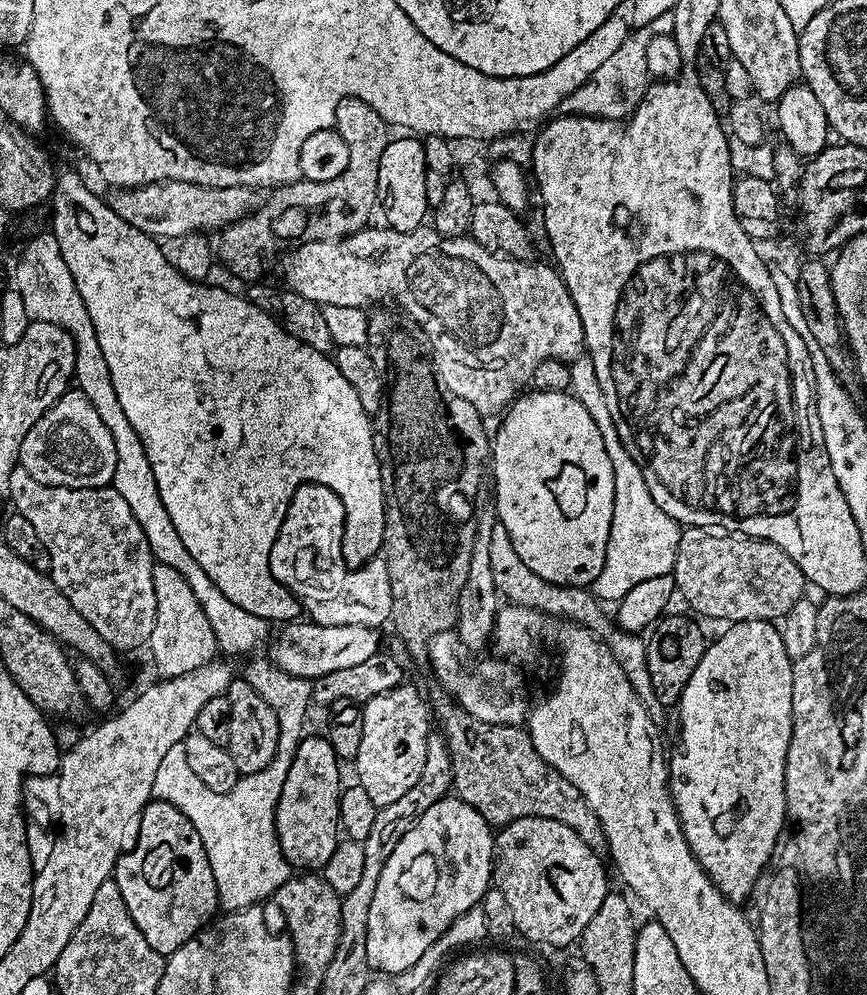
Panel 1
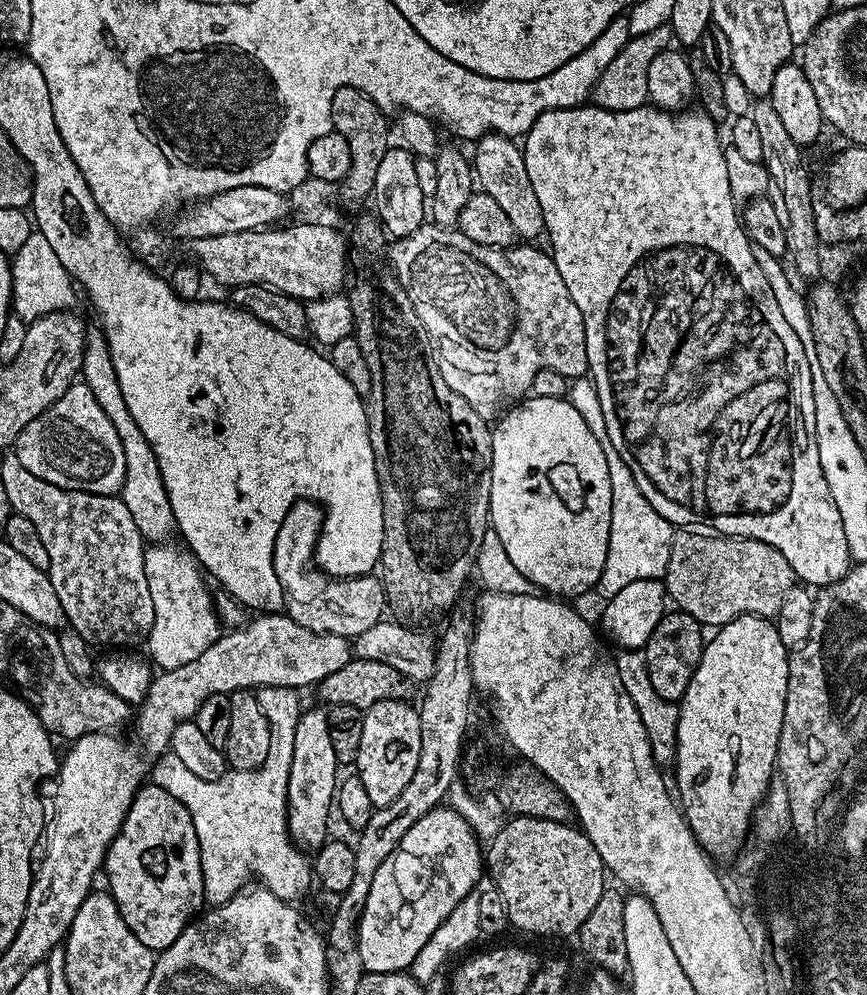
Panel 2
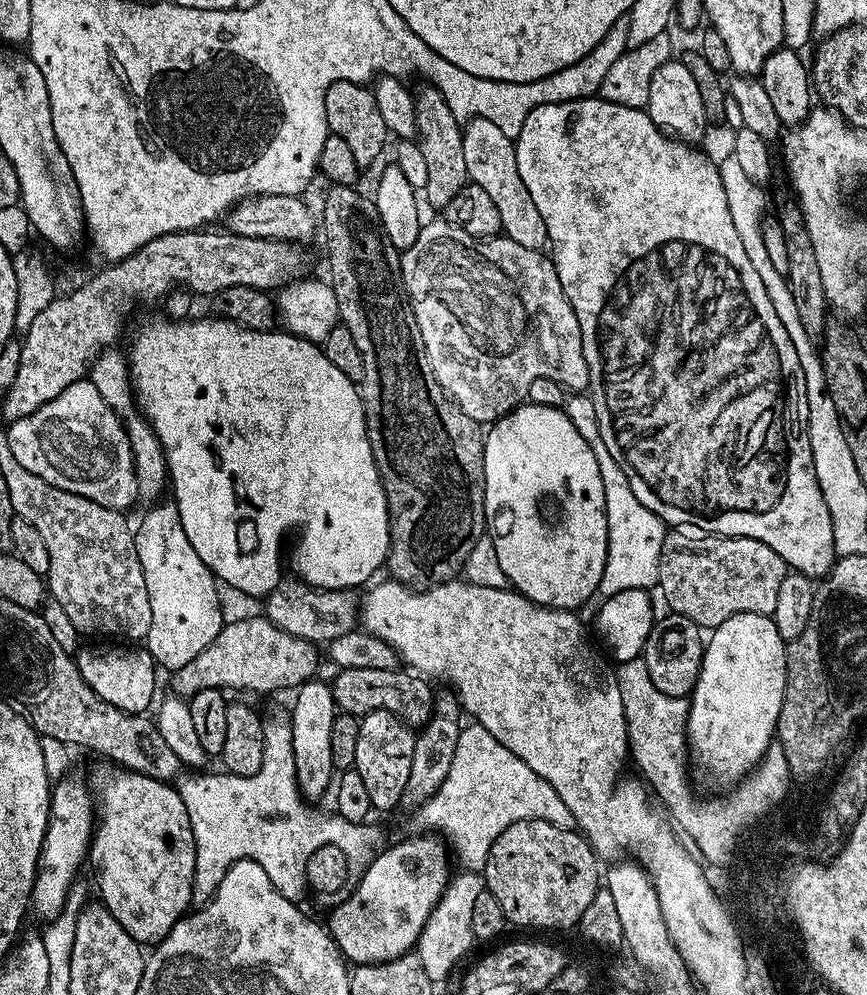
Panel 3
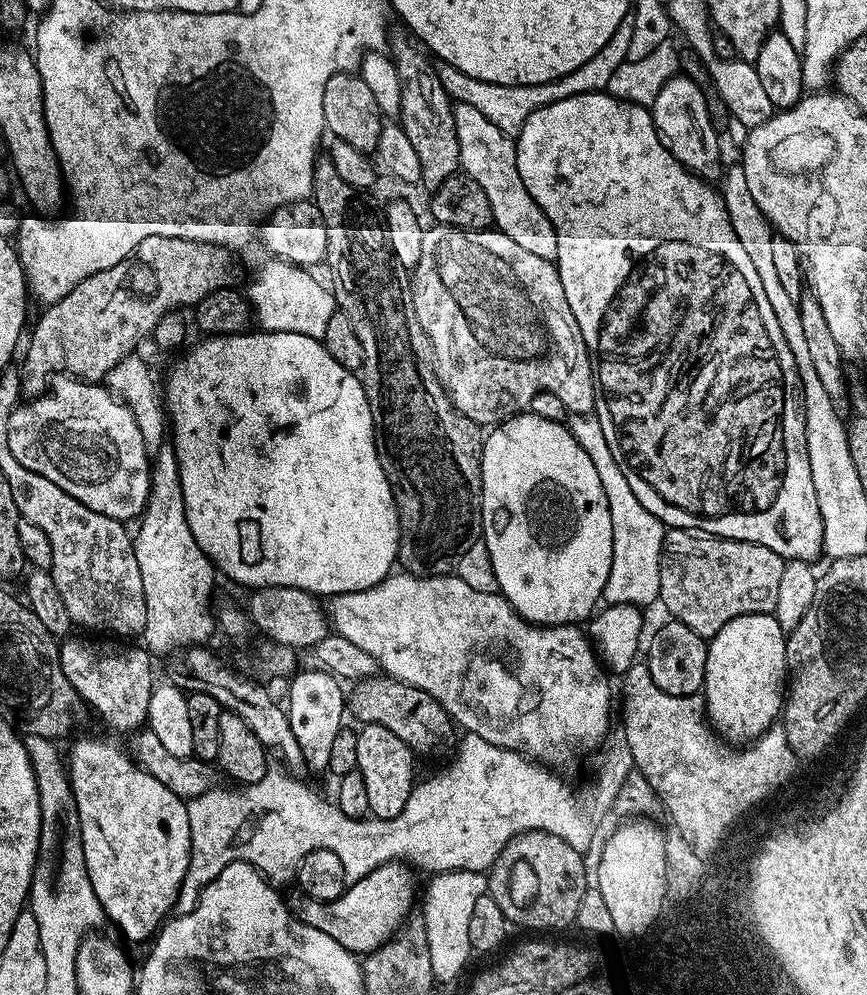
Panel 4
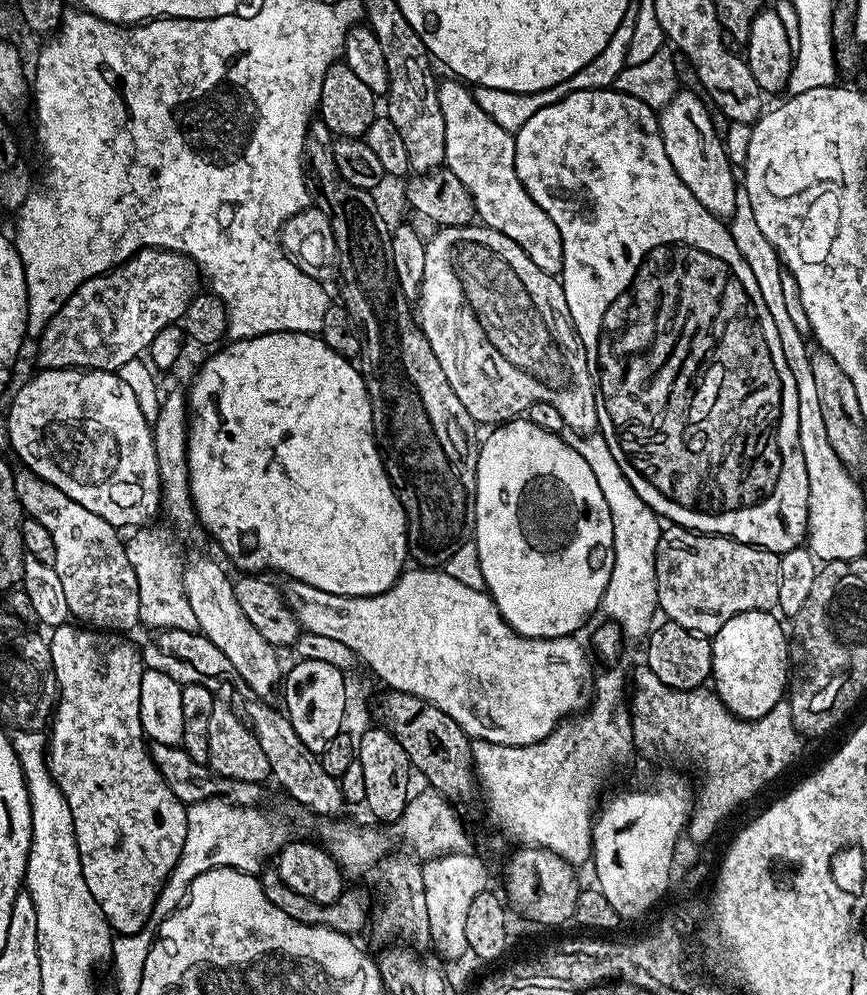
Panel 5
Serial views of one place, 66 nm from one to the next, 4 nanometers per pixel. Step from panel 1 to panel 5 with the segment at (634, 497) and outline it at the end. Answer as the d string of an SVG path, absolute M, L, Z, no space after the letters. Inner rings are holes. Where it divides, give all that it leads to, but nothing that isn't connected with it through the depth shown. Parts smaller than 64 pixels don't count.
M576 434L570 443L586 458L590 470L594 470L594 479L602 490L602 498L606 498L606 506L610 506L610 518L614 522L614 570L610 570L610 582L606 582L606 594L602 594L603 615L616 624L627 639L629 636L643 641L658 616L656 551L662 531L661 517L646 506L634 486L626 482L626 474L622 474L622 466L614 462L614 454L610 454L610 446L606 446L603 436Z

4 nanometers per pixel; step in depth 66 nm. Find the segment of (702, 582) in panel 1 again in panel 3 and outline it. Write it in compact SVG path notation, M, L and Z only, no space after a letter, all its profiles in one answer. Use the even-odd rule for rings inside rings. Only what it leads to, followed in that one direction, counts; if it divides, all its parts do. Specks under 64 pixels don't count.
M672 530L665 535L660 555L659 591L664 591L664 600L677 616L690 618L701 629L717 628L726 618L743 612L769 615L777 605L778 588L786 575L784 559L770 546L745 536L717 536L715 534L689 534L684 530Z

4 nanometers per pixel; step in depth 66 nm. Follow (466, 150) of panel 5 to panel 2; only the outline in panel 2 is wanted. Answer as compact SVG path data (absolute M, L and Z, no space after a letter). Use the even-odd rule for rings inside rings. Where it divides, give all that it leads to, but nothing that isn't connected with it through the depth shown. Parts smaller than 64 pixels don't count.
M489 134L475 141L474 180L482 192L498 202L507 217L513 222L517 237L532 242L535 236L545 235L542 206L538 206L538 197L534 195L534 186L530 186L530 174L526 174L526 162L521 145L507 136Z

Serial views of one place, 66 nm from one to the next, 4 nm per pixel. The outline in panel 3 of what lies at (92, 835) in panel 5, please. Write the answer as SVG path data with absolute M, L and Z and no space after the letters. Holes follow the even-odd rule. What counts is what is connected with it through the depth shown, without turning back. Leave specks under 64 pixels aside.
M119 643L109 644L112 644L109 648L81 647L74 656L77 670L101 700L118 706L118 710L129 714L147 713L157 699L156 672L158 673L158 665L156 661L149 654L147 647L126 646L130 648L119 648L116 645ZM107 767L96 772L98 823L90 845L90 868L92 864L96 871L96 884L100 887L98 900L110 910L130 938L137 940L141 946L155 946L166 939L192 904L196 843L190 814L186 814L179 791L171 783L143 776L140 772Z

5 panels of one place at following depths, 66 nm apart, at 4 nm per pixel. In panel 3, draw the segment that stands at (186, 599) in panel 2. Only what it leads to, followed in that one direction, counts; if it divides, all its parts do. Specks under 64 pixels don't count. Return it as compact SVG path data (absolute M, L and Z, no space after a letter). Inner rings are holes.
M155 503L145 516L144 521L135 529L138 561L142 566L142 574L146 582L146 591L150 598L151 621L146 647L153 660L161 669L173 672L186 666L186 662L194 662L210 642L218 638L224 628L226 615L220 605L220 588L216 575L198 558L194 546L190 546L190 538L186 538L186 530L182 530L182 518L178 514L175 503Z

